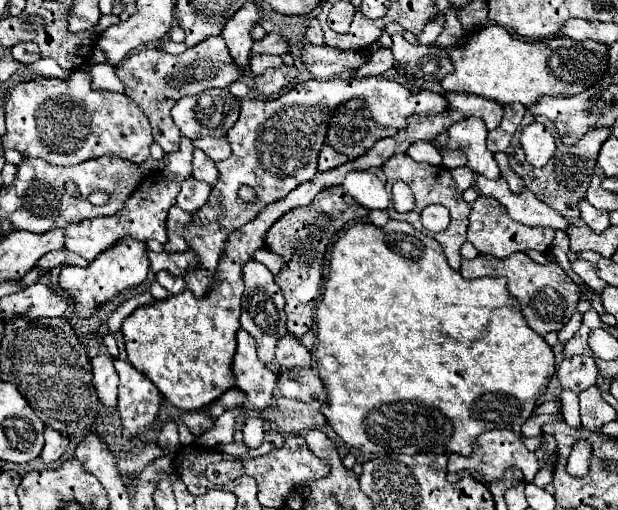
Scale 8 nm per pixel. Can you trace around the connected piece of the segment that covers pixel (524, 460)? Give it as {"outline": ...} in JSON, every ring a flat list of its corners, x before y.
{"outline":[[495,430,495,432,484,432,477,438,473,445,473,456,463,458,459,454,449,454,449,466,447,468,449,468,451,474,461,472,461,470,477,470,487,478,487,482,499,482,507,468,519,468,523,472,525,480,533,482,533,478,535,478,535,474,539,470,539,460,537,460,537,456,533,452,529,452,523,446,523,442,513,432]]}

